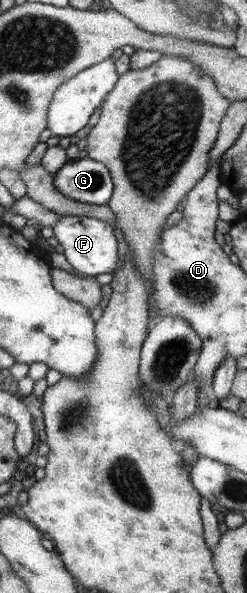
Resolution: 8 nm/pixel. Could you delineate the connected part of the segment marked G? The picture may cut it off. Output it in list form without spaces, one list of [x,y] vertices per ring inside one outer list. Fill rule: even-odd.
[[[90,158],[69,160],[52,175],[53,187],[64,197],[89,205],[105,205],[113,190],[110,172]]]

